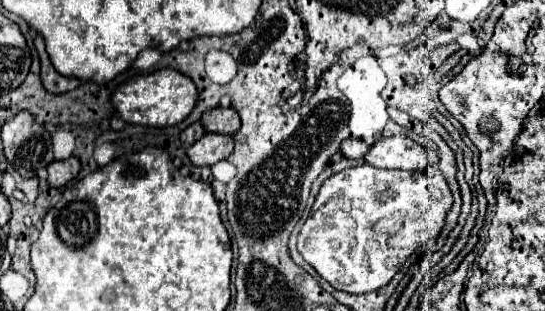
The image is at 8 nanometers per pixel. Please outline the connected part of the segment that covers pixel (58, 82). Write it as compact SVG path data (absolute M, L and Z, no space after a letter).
M37 35L35 39L35 45L37 45L37 53L39 53L39 59L41 59L41 79L43 79L43 85L49 93L67 93L71 89L75 89L79 85L79 79L75 77L65 77L61 73L55 71L47 51L45 51L45 41L41 35Z

